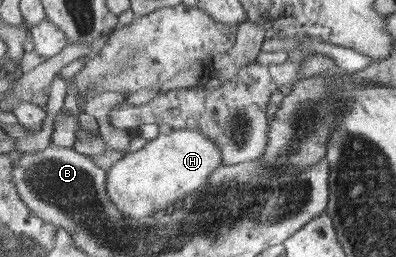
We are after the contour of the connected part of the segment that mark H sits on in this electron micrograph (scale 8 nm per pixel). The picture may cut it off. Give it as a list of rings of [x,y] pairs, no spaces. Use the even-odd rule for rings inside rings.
[[[196,129],[173,130],[168,135],[159,134],[153,140],[148,141],[139,151],[124,154],[108,169],[108,182],[106,182],[108,197],[120,209],[120,213],[126,217],[142,219],[158,215],[160,212],[164,212],[168,205],[173,205],[174,201],[186,200],[188,194],[209,183],[212,172],[216,172],[216,168],[223,165],[221,152],[217,146],[208,135],[204,135],[202,131],[196,131]]]

